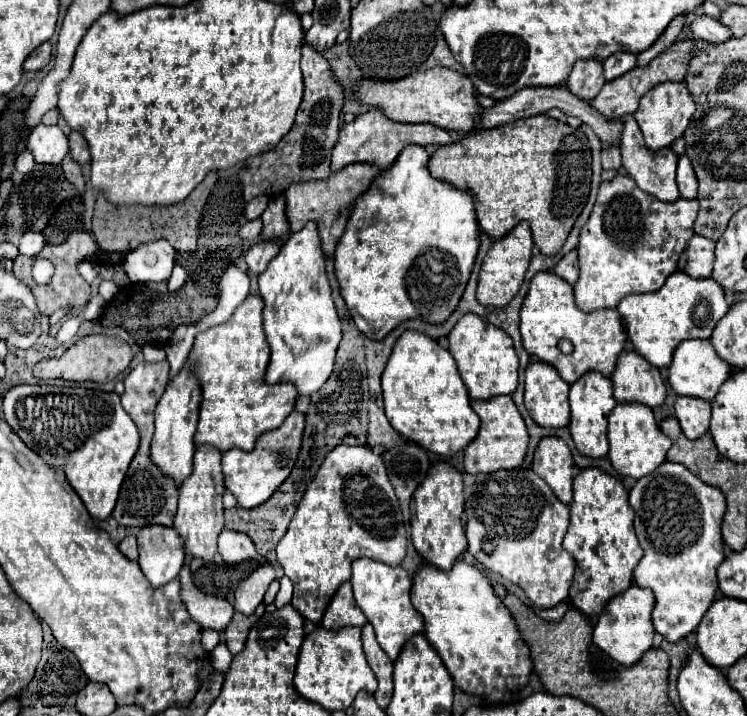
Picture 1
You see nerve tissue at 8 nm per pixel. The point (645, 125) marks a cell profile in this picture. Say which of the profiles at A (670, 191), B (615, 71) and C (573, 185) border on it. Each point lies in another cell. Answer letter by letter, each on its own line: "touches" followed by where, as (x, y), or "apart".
A: touches (644, 139)
B: apart
C: apart

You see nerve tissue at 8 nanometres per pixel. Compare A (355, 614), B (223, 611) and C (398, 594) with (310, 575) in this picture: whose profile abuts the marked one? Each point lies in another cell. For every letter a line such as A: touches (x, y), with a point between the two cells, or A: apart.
A: touches (331, 600)
B: apart
C: touches (371, 559)

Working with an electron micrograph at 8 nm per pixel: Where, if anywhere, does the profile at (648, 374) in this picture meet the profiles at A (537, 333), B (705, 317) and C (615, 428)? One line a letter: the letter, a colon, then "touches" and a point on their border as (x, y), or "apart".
A: touches (616, 363)
B: touches (647, 360)
C: touches (637, 402)

